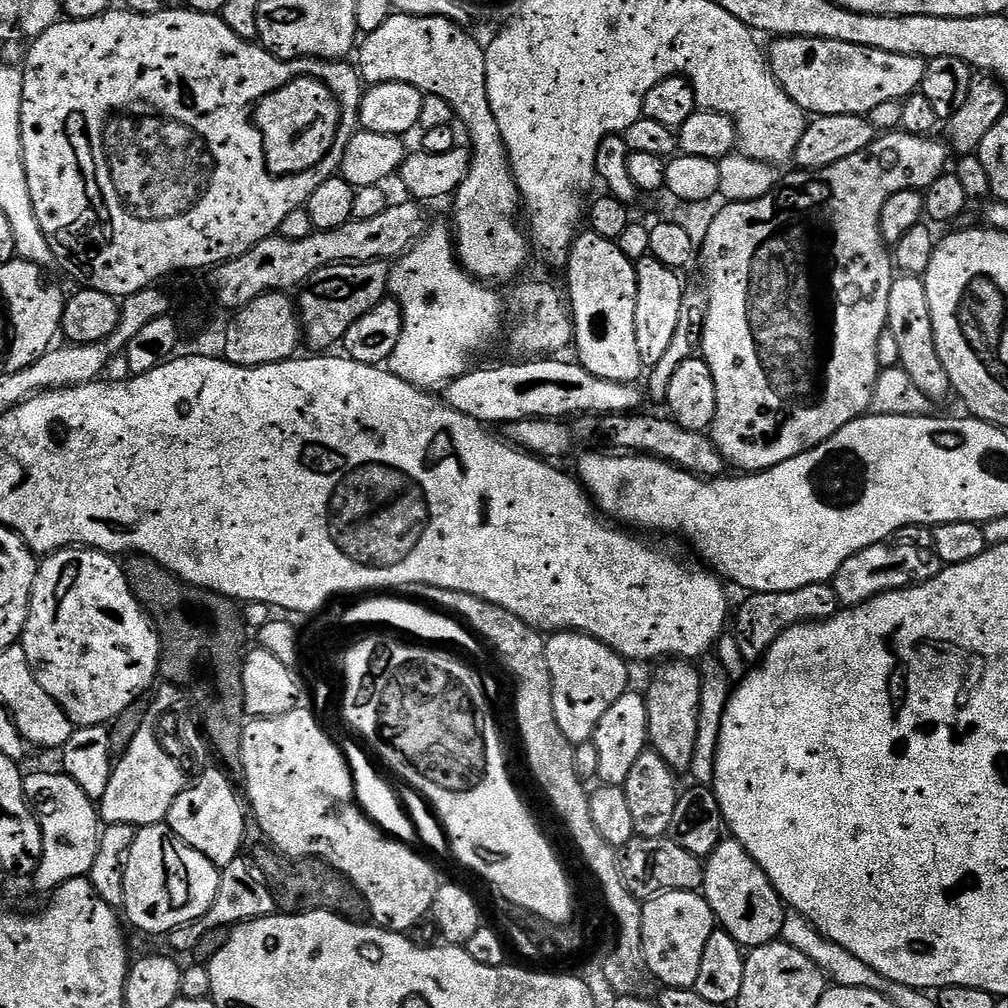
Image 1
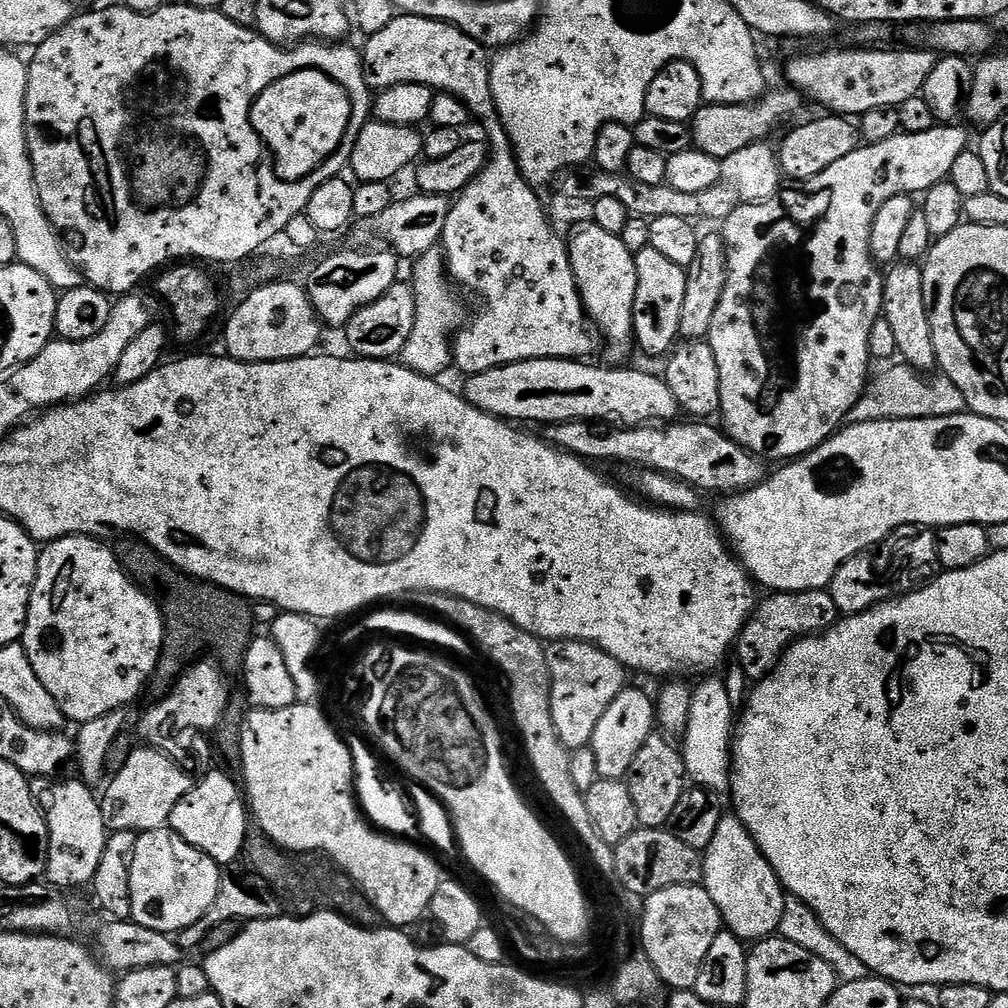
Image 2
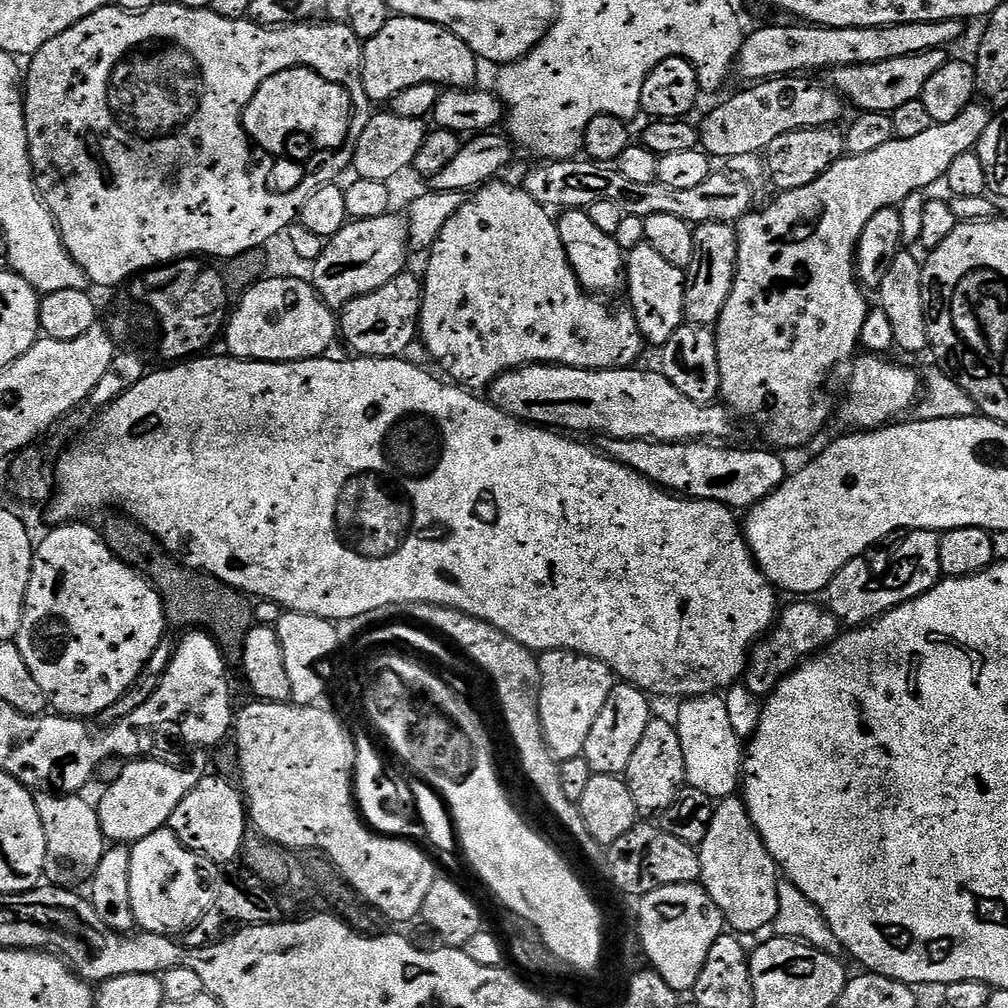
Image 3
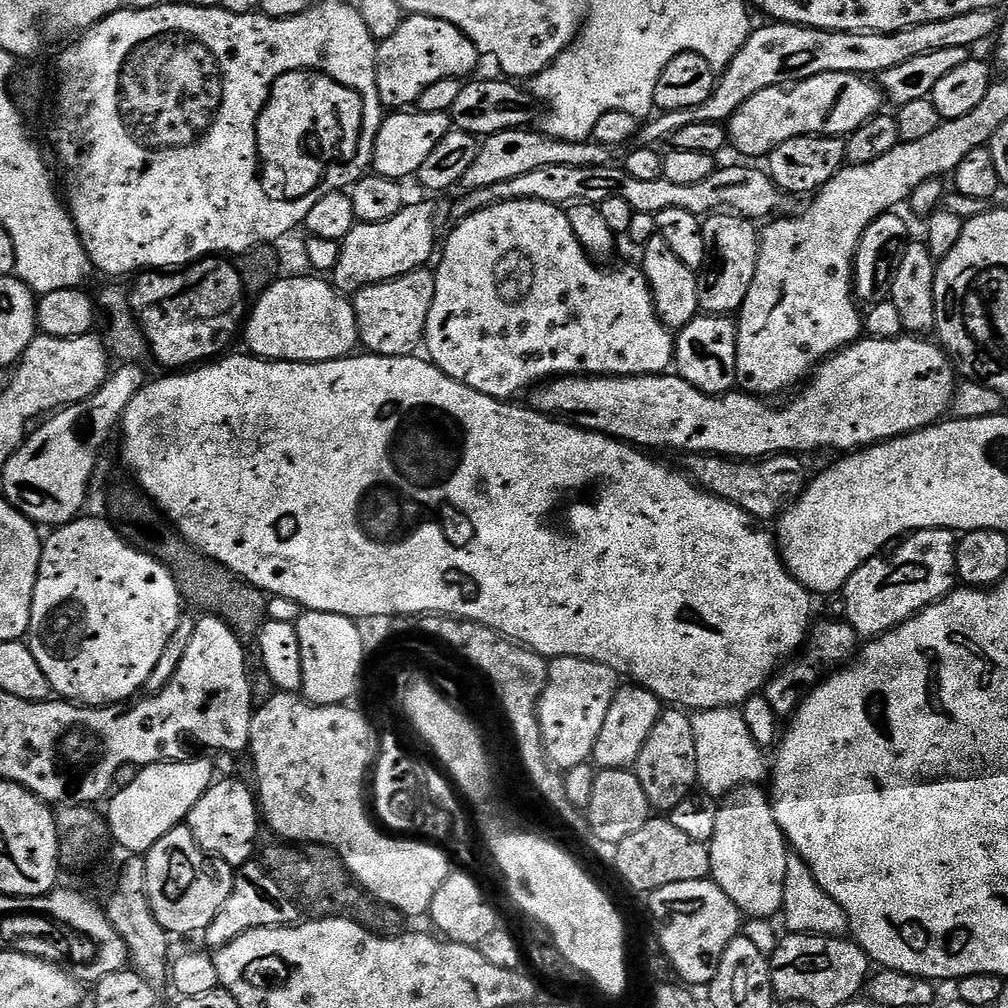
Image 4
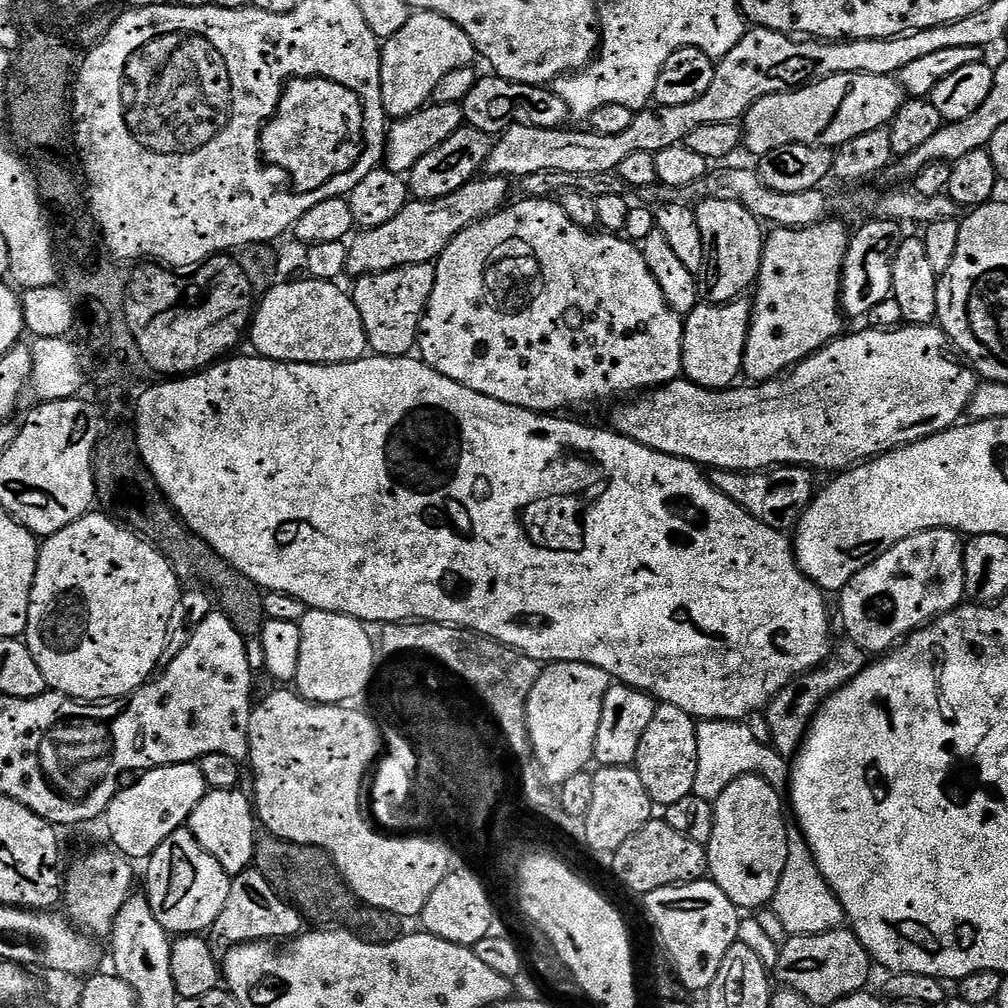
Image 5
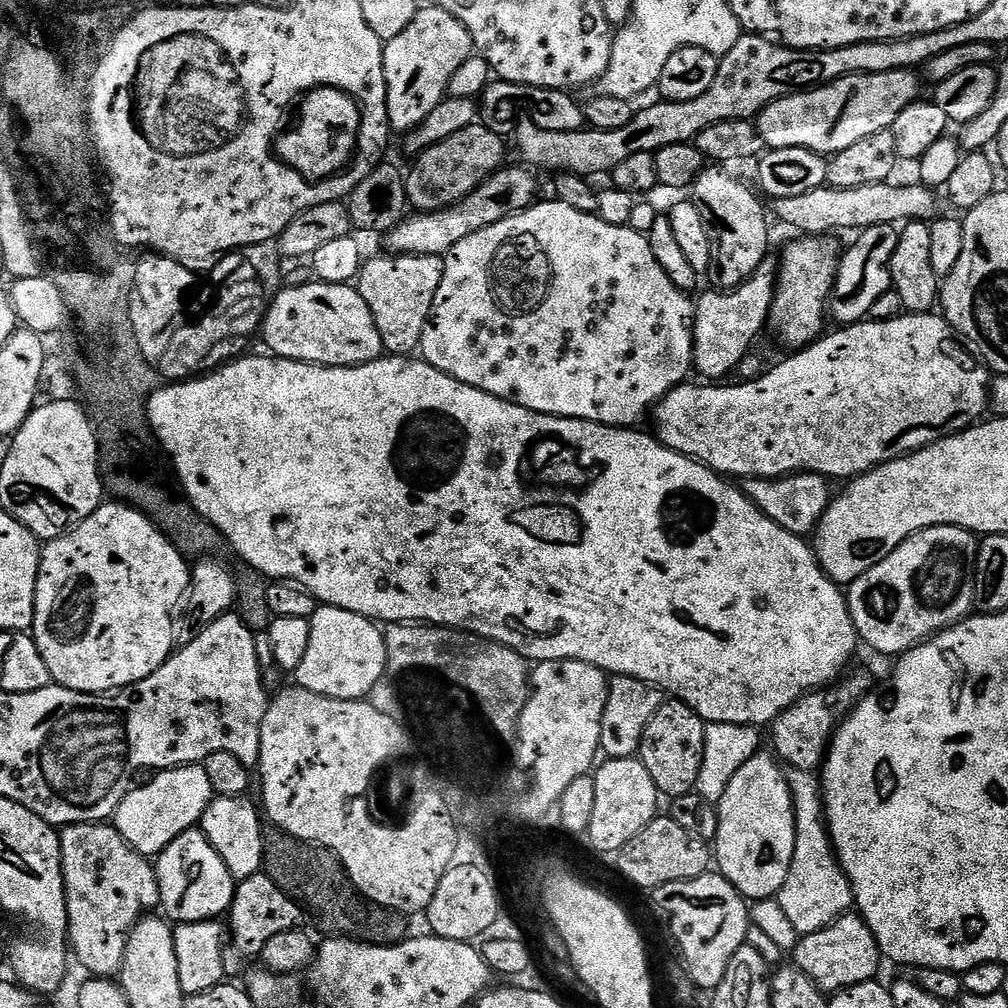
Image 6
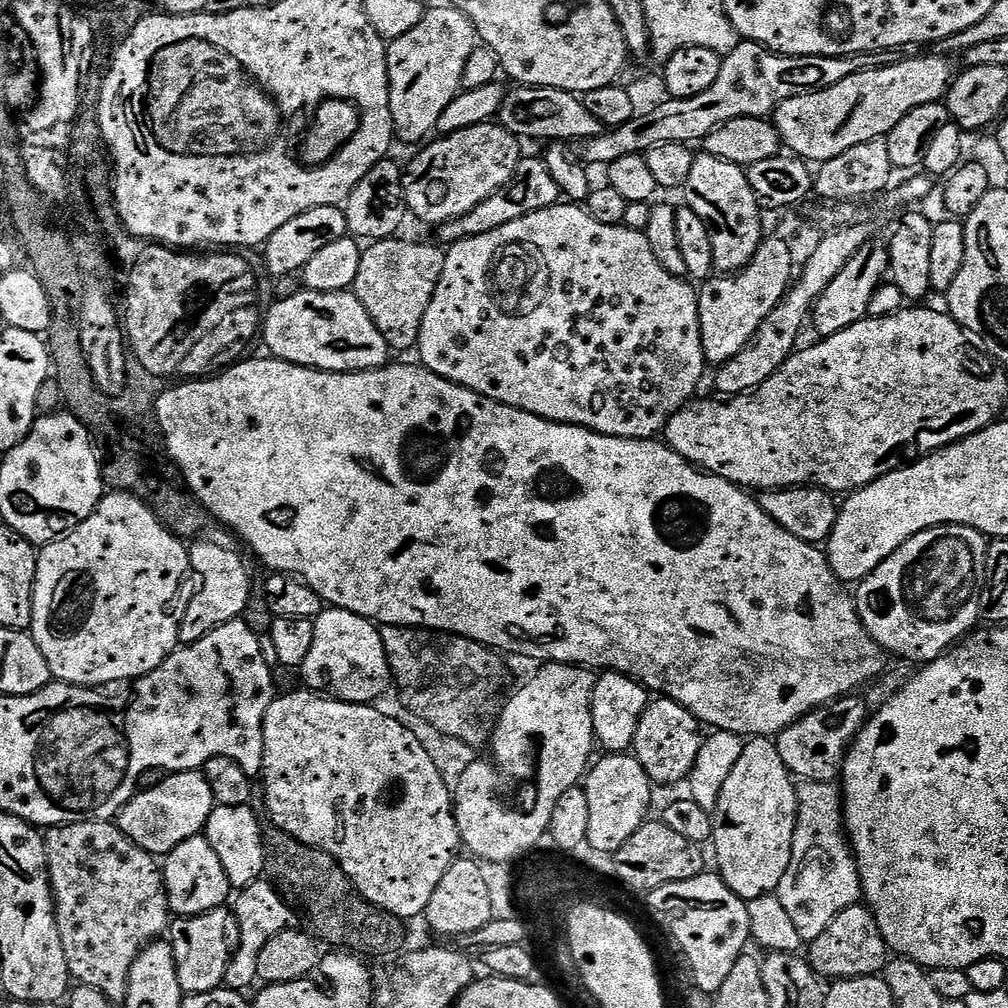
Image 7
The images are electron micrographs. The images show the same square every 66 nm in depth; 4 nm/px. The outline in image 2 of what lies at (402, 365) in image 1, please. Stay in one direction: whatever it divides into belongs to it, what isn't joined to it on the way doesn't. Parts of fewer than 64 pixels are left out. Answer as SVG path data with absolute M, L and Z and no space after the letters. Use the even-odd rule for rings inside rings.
M431 250L422 253L412 265L410 283L416 299L416 317L414 330L410 332L410 338L402 353L402 363L404 367L421 372L424 376L436 378L452 360L450 341L465 319L464 308L456 297L457 289L450 283L443 251Z

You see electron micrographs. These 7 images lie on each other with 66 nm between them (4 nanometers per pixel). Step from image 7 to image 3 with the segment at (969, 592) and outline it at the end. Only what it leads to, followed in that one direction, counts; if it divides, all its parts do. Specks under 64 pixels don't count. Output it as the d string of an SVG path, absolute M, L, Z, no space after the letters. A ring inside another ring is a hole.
M909 531L903 537L905 540L897 546L896 553L888 564L889 576L884 576L881 580L872 580L872 568L867 564L867 559L850 561L834 581L834 589L836 588L834 608L841 621L848 626L863 626L894 610L899 604L905 604L907 600L926 594L935 584L940 583L941 537L941 533L938 532Z

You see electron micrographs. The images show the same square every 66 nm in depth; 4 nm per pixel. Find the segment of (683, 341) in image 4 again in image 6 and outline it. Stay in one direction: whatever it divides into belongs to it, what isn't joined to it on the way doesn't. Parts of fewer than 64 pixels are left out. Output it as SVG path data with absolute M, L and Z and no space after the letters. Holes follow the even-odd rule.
M769 254L754 270L745 284L727 290L704 292L694 300L694 319L692 322L692 366L705 376L705 381L720 382L723 376L737 371L740 363L753 351L752 343L766 328L772 299L776 293L776 269L778 260Z

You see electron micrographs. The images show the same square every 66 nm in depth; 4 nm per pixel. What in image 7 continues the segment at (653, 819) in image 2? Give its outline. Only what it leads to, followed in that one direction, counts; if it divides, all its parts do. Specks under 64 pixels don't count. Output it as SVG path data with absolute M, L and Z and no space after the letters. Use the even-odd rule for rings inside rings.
M656 698L649 703L647 710L642 714L642 722L638 722L638 734L634 734L631 751L634 753L642 770L652 779L653 785L680 784L696 768L696 763L702 760L702 725L690 710L686 710L678 702L667 698Z

